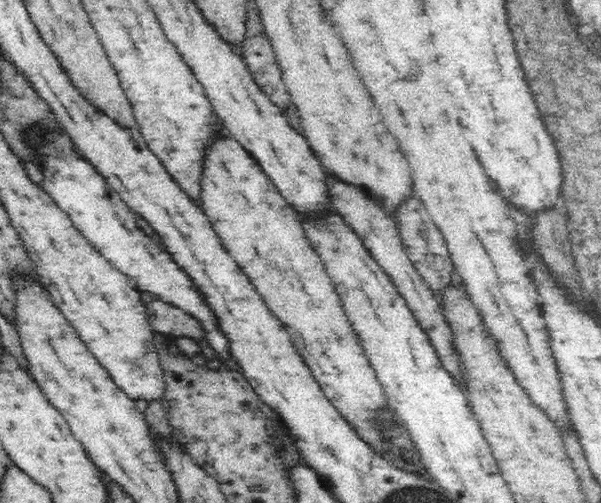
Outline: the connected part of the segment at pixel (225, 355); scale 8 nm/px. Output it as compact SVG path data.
M32 120L26 121L19 126L19 138L22 138L26 149L32 150L28 158L34 160L42 176L41 185L45 191L56 201L58 207L66 212L73 225L93 244L102 255L104 255L122 274L129 276L135 288L142 292L155 294L156 298L163 303L168 303L178 310L190 315L190 318L198 322L199 330L202 331L203 338L215 354L213 364L226 366L227 370L234 371L234 374L241 376L245 380L245 368L241 367L241 359L236 355L228 332L222 327L220 316L217 315L216 308L209 303L208 297L199 288L198 282L190 277L176 260L173 253L165 248L165 245L157 236L150 236L143 228L137 224L136 214L121 199L121 196L110 186L106 178L98 173L97 168L88 162L77 150L74 141L68 136L63 128L56 121L49 124L49 121Z

